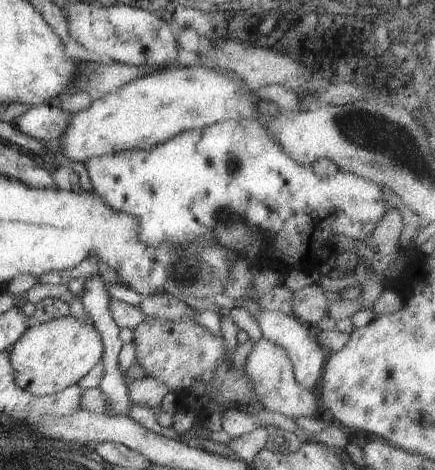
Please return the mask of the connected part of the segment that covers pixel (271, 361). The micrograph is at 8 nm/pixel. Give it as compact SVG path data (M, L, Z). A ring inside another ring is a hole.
M263 337L259 338L246 355L244 371L249 376L261 407L272 412L282 413L291 419L311 416L316 411L316 396L311 393L312 390L303 389L295 381L291 360L288 359L286 351L275 342Z

